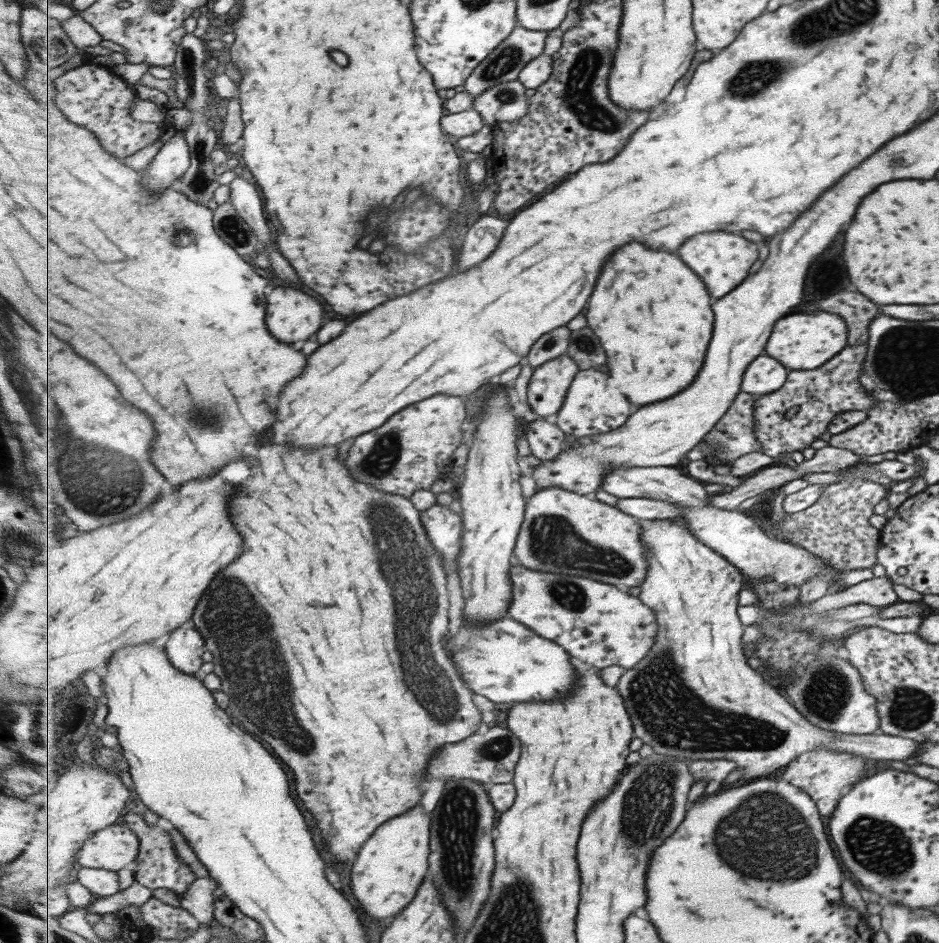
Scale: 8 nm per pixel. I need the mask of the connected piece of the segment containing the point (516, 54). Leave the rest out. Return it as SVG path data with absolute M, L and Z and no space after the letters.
M518 24L509 37L471 73L466 81L464 91L469 92L476 99L485 90L501 84L501 82L517 80L525 66L543 54L547 34L549 34L549 30L529 30L529 28Z

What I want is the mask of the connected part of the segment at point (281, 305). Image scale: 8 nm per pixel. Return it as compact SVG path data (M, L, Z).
M281 286L269 296L269 330L281 342L309 340L319 332L323 306L309 294L291 286Z

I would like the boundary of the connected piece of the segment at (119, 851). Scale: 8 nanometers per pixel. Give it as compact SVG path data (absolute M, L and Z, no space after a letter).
M127 824L108 826L106 829L95 833L85 841L85 846L81 849L79 867L103 868L119 872L121 868L133 868L137 857L140 856L140 838L135 830L131 830Z

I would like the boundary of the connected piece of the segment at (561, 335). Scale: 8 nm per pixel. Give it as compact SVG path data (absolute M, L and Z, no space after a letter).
M563 326L544 334L539 341L533 345L532 352L528 354L528 362L532 368L536 368L568 354L569 343L572 340L573 332Z

